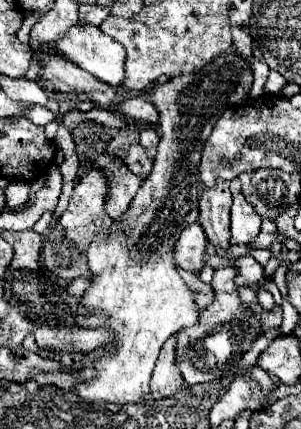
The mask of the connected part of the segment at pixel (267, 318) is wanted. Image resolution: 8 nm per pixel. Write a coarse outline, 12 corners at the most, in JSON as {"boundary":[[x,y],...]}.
{"boundary":[[260,309],[254,313],[260,315],[260,331],[270,327],[280,327],[282,309],[272,311]]}

